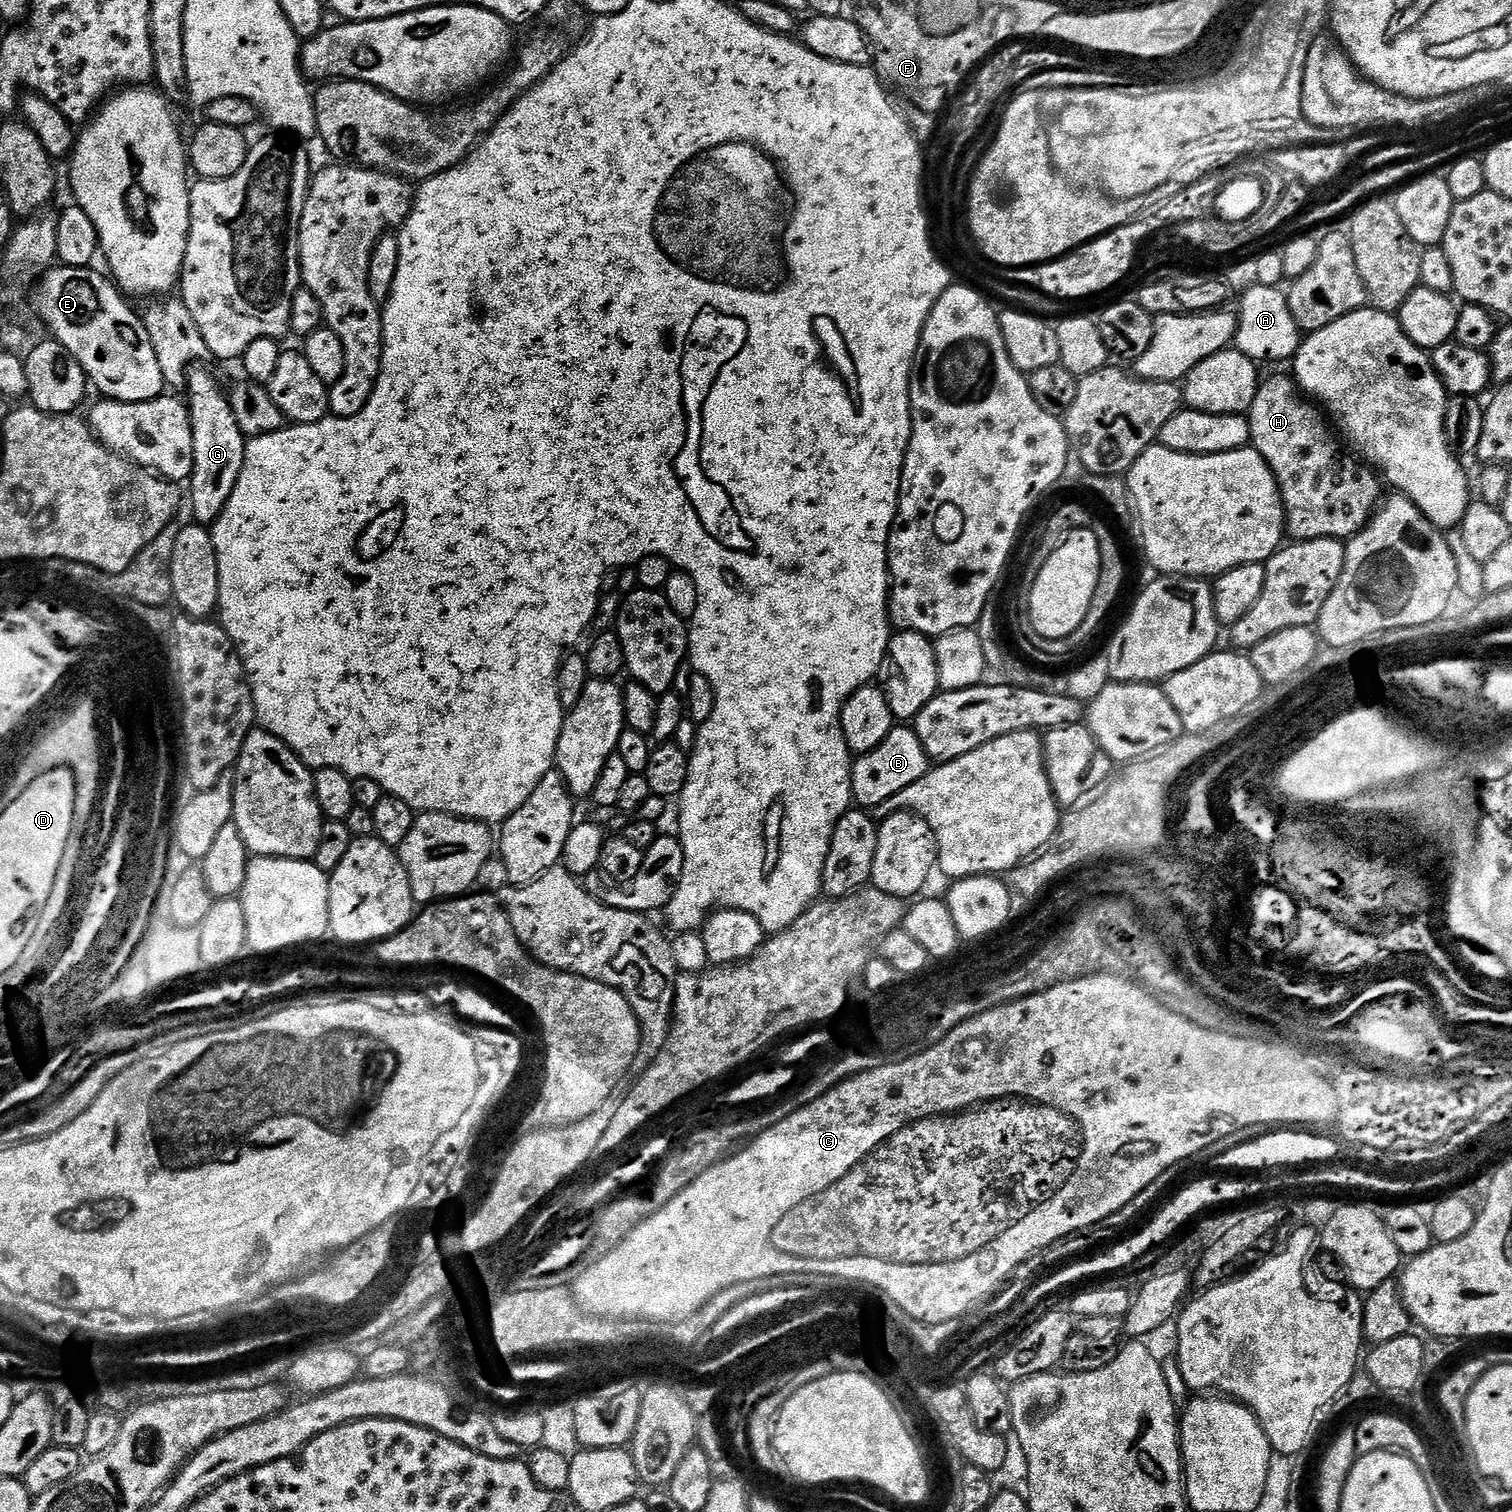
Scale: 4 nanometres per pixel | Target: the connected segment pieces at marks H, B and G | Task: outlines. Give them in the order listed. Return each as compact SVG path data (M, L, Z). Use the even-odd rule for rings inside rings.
M1291 375L1272 376L1269 380L1267 377L1256 392L1251 412L1247 413L1251 443L1260 451L1262 458L1266 458L1270 470L1276 475L1286 509L1287 535L1296 542L1316 540L1320 536L1333 536L1335 540L1347 541L1355 536L1377 511L1382 480L1371 467L1365 466L1359 459L1351 460L1340 449L1341 441L1332 437L1333 429L1324 425L1325 417L1320 417L1315 410L1317 411L1298 391L1298 385Z
M893 726L890 734L886 734L886 738L878 746L874 746L874 750L869 752L861 752L853 759L852 762L852 798L853 801L861 809L874 810L882 802L886 802L890 798L894 798L894 794L898 794L902 790L906 790L906 786L914 786L914 782L918 782L918 778L922 778L928 772L930 761L926 750L922 746L922 742L918 738L915 727L912 726Z
M204 366L189 368L187 392L186 403L194 434L194 470L190 477L192 512L196 515L193 516L195 523L211 526L222 514L226 502L230 502L230 494L234 494L234 482L238 482L238 474L242 474L246 438L242 430L238 430L238 422L234 418L234 410L230 410L225 389L220 389L219 382Z

